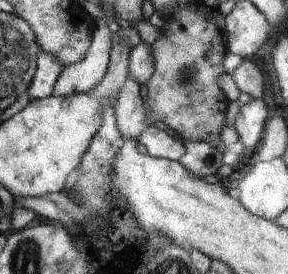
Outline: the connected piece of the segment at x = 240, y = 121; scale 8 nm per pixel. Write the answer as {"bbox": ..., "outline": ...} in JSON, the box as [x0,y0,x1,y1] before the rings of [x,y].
{"bbox":[234,99,268,158],"outline":[[[256,99],[243,105],[239,114],[236,116],[234,126],[237,129],[240,142],[244,146],[246,158],[254,154],[261,143],[263,128],[267,123],[268,110],[263,100]]]}

